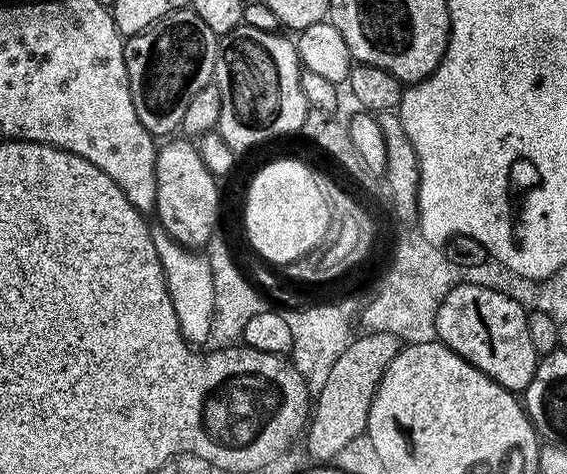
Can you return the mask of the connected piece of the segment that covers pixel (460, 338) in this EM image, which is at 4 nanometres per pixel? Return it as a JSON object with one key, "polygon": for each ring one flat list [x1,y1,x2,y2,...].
{"polygon":[[456,285,440,302,435,318,437,339,456,355,492,378,501,388,515,394,525,393,540,359,528,338,528,312,507,292,484,286]]}

